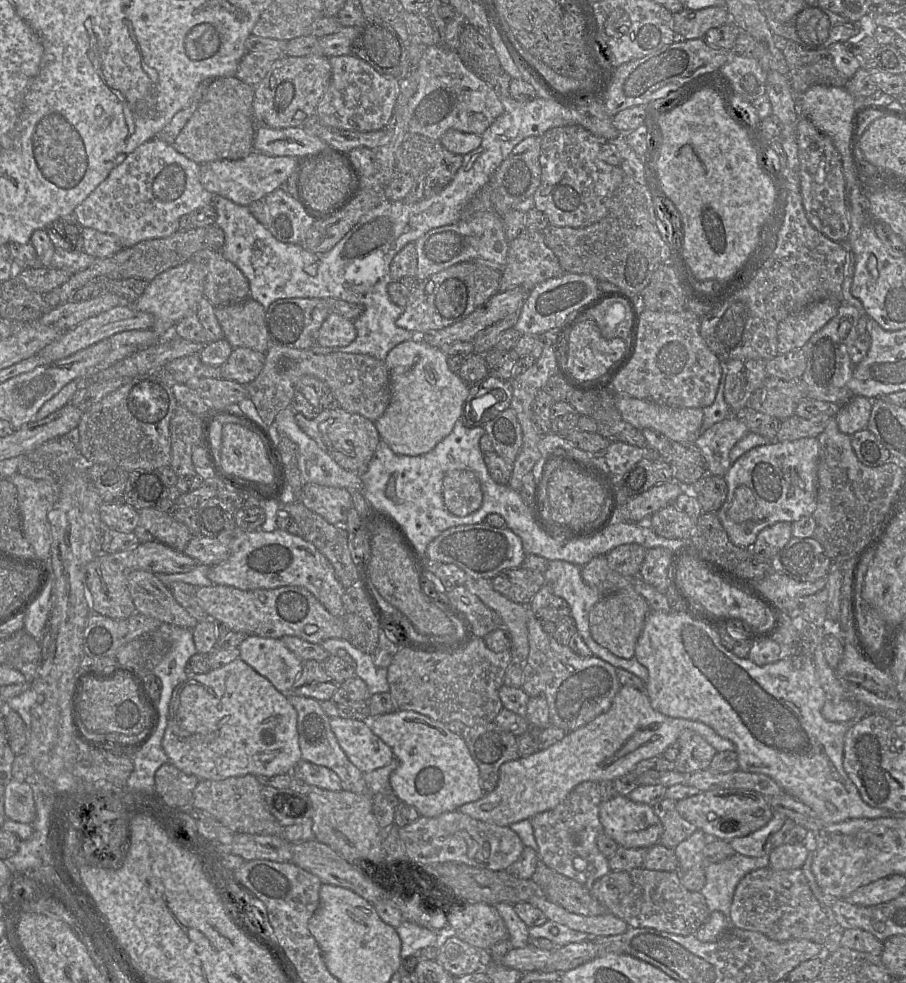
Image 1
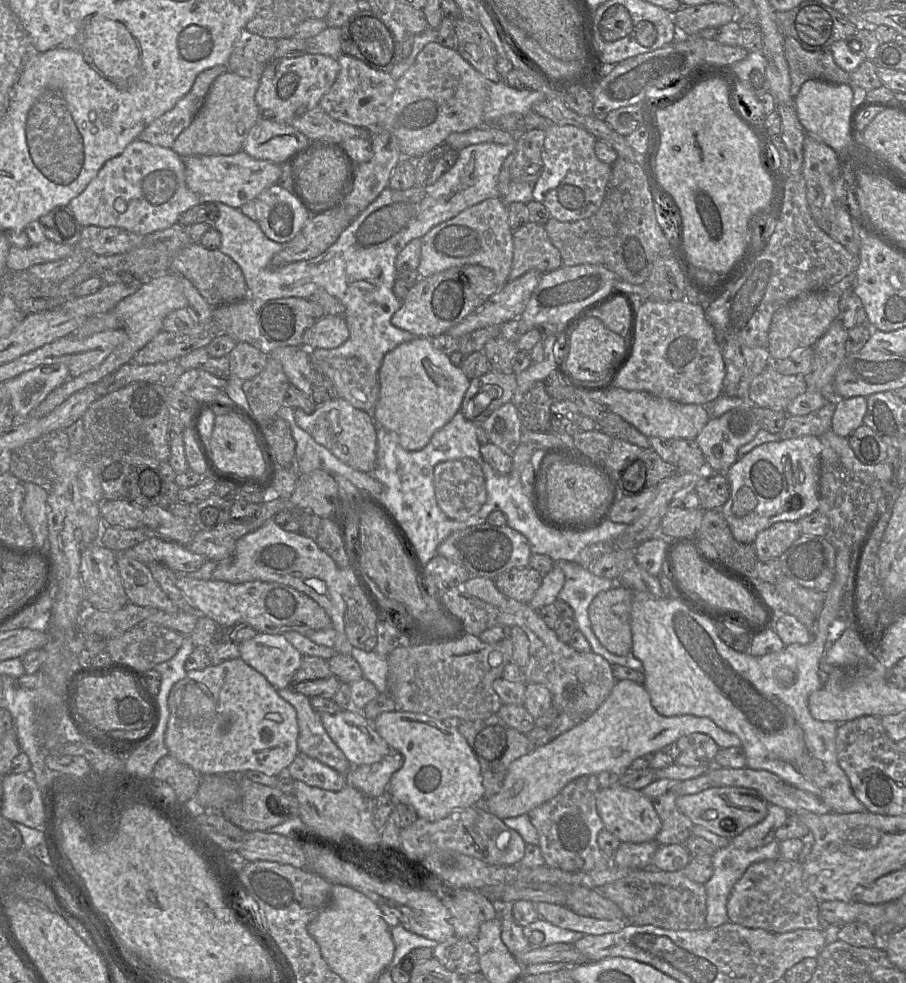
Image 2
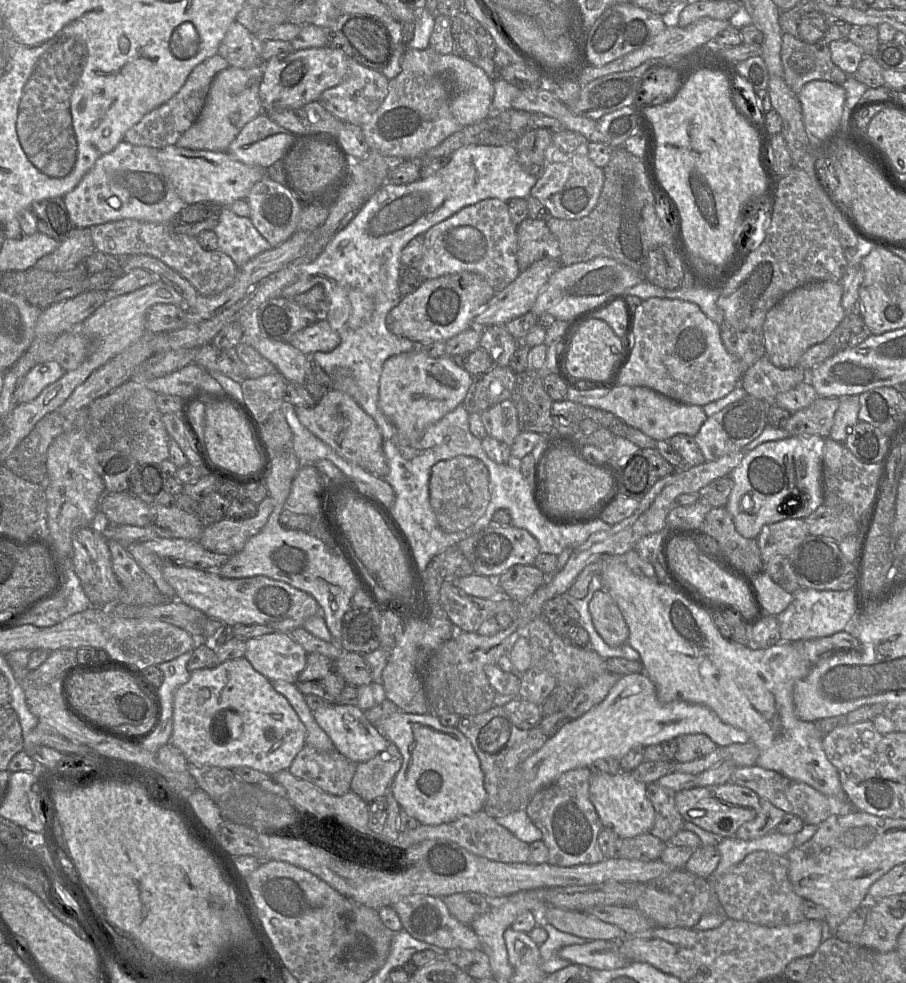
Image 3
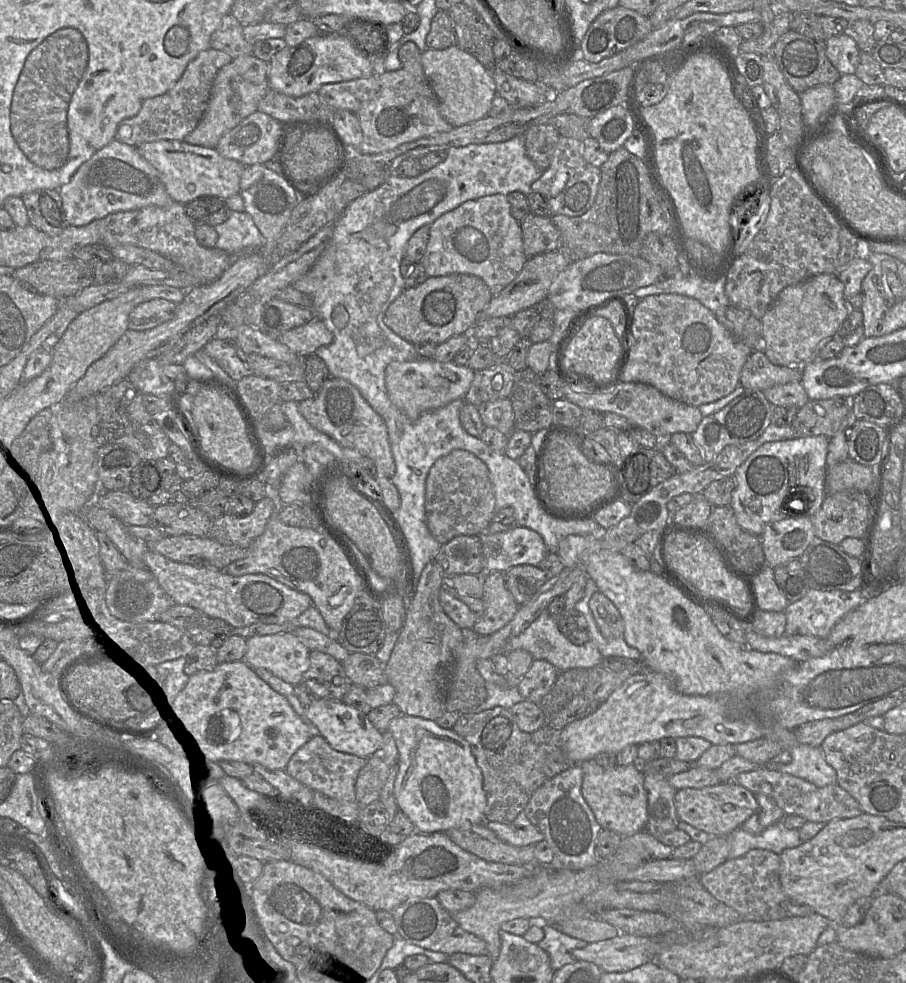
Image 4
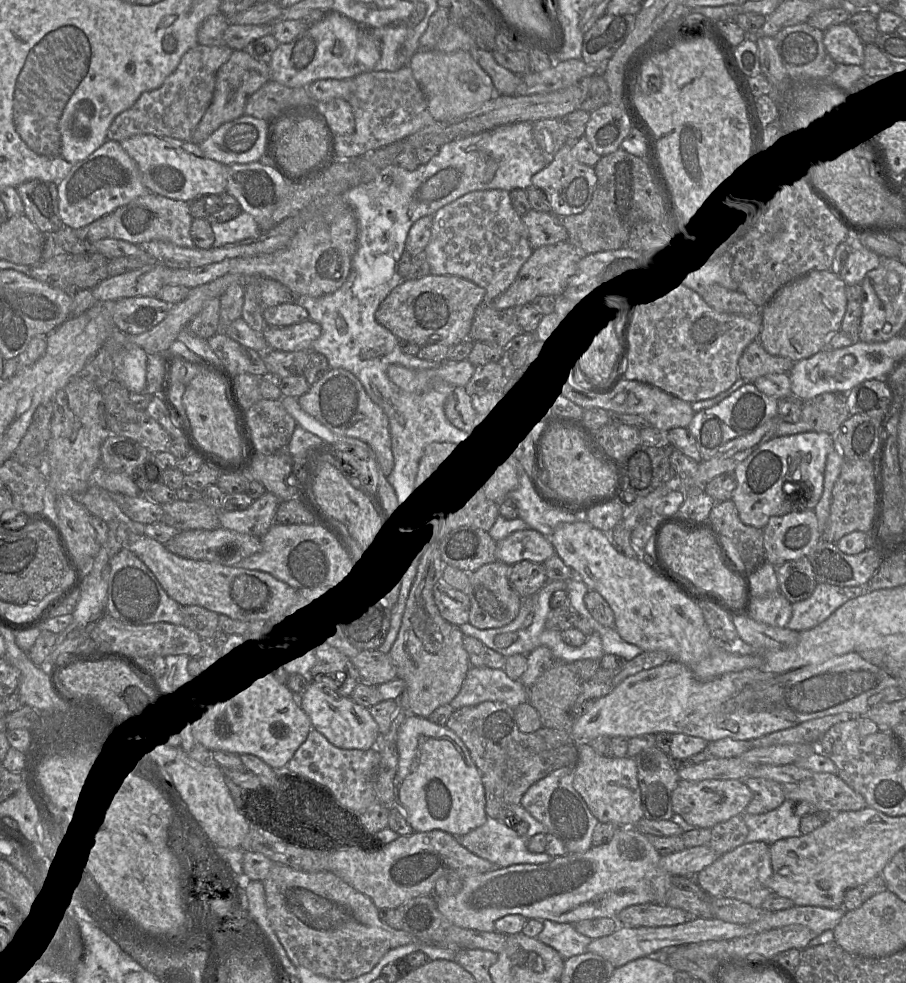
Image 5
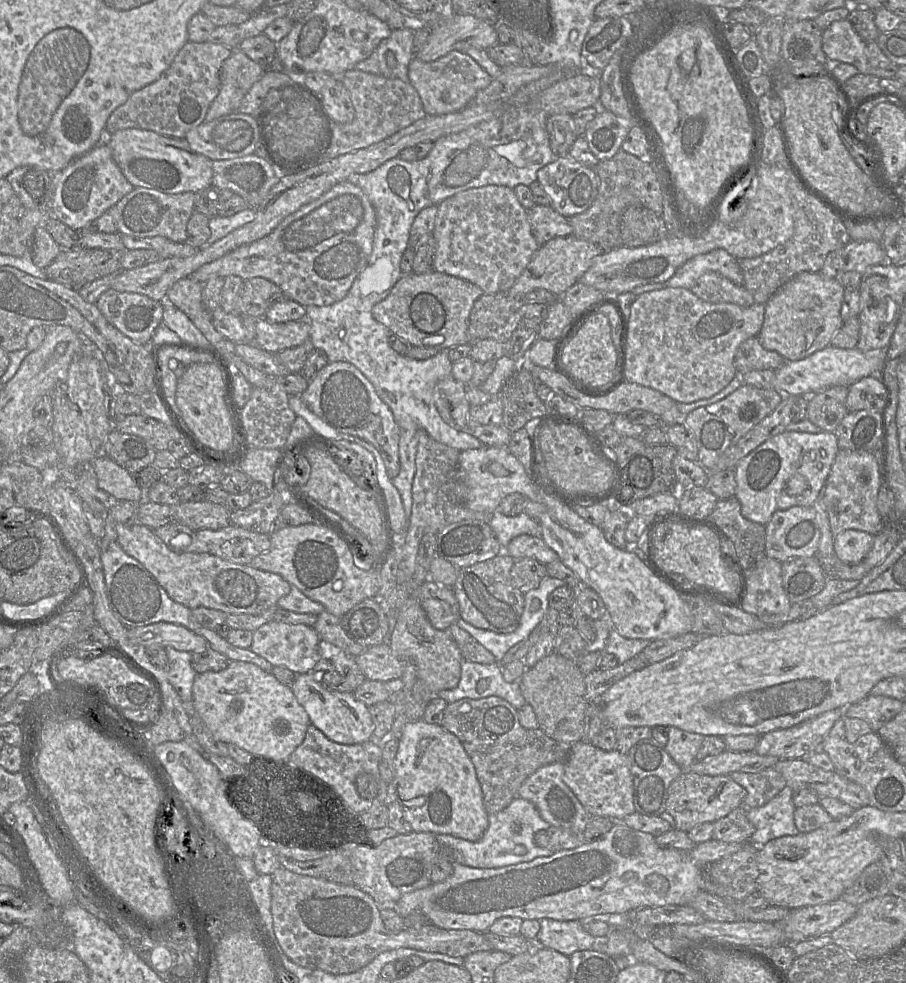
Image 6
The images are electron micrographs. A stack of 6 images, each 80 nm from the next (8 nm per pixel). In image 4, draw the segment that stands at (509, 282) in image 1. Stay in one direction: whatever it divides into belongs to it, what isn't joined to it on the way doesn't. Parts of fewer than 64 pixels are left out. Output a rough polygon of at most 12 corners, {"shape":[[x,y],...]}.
{"shape":[[550,217],[520,222],[527,258],[561,249]]}

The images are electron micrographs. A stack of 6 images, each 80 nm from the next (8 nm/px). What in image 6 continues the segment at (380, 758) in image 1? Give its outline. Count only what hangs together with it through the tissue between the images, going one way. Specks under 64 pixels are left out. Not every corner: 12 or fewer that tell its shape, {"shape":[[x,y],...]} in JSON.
{"shape":[[299,674],[291,687],[310,723],[330,740],[371,740],[369,707]]}

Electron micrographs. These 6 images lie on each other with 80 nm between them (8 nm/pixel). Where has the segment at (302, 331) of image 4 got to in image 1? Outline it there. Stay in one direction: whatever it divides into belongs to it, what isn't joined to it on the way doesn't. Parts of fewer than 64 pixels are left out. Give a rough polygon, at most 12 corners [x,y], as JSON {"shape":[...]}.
{"shape":[[330,313],[316,344],[348,346],[356,336],[354,321]]}

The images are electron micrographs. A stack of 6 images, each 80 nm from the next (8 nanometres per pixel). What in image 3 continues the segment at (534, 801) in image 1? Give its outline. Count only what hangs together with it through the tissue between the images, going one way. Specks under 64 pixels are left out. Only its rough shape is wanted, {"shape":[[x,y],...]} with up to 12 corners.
{"shape":[[645,673],[601,703],[521,764],[511,811],[568,770],[633,747],[705,734],[750,741],[707,706],[660,702]]}

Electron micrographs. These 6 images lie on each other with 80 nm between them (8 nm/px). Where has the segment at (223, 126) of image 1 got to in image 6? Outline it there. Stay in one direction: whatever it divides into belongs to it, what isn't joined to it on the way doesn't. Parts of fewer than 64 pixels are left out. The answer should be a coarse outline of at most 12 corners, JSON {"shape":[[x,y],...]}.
{"shape":[[240,49],[221,68],[204,121],[236,112],[267,68]]}

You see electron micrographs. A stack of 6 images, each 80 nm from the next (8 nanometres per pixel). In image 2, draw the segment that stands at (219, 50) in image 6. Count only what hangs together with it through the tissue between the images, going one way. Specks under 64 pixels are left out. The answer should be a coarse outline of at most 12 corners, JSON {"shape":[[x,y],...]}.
{"shape":[[227,66],[201,72],[191,90],[138,140],[172,148]]}

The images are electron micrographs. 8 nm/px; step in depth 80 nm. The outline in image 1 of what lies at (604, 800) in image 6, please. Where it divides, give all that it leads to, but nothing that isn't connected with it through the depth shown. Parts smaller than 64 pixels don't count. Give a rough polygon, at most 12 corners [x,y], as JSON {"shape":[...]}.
{"shape":[[619,794],[601,802],[603,832],[619,846],[650,848],[664,830],[652,805]]}

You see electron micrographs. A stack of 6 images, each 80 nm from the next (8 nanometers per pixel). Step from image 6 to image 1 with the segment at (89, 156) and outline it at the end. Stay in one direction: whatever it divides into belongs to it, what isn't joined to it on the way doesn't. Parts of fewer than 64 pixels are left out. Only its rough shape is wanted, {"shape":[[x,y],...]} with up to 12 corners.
{"shape":[[154,138],[81,204],[128,248],[177,231],[214,195],[200,165]]}

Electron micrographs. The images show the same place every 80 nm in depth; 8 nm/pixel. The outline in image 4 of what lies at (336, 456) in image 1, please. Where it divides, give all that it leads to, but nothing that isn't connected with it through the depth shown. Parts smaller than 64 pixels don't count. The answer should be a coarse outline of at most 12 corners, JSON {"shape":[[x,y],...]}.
{"shape":[[330,377],[298,404],[313,428],[390,479],[386,424],[354,385]]}

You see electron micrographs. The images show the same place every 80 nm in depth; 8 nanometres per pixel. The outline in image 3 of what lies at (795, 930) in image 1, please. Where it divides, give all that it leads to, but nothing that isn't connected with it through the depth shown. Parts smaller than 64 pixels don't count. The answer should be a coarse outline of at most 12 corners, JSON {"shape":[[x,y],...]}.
{"shape":[[755,851],[714,881],[727,918],[805,920],[789,860]]}

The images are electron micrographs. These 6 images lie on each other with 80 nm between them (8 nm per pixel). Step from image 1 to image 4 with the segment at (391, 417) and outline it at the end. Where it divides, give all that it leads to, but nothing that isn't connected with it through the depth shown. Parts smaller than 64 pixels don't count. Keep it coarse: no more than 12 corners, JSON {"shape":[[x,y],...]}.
{"shape":[[419,358],[389,363],[390,401],[415,420],[463,398],[475,371]]}

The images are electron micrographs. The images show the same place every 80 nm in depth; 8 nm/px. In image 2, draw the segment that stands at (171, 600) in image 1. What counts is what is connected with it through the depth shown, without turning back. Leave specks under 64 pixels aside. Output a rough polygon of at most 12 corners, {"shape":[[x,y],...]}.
{"shape":[[124,553],[116,562],[130,603],[180,611],[146,564]]}

